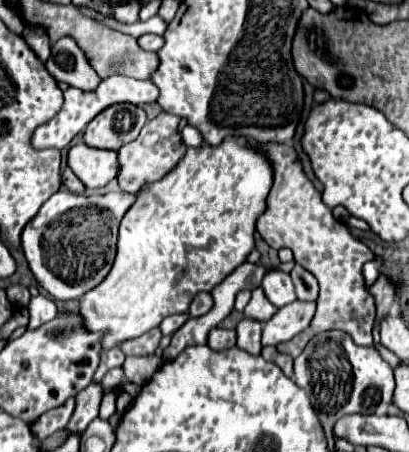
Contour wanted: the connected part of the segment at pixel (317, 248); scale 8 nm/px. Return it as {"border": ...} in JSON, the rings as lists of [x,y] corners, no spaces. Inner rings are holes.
{"border":[[[252,143],[262,151],[272,165],[274,183],[266,199],[266,211],[258,217],[256,229],[272,249],[288,247],[294,253],[294,261],[316,277],[319,295],[314,319],[310,323],[312,333],[338,329],[346,331],[355,344],[372,346],[372,330],[375,323],[375,301],[372,301],[362,279],[362,265],[374,261],[374,253],[356,237],[350,235],[344,223],[336,221],[332,211],[322,203],[321,193],[314,189],[304,175],[302,165],[292,145],[286,143]]]}

